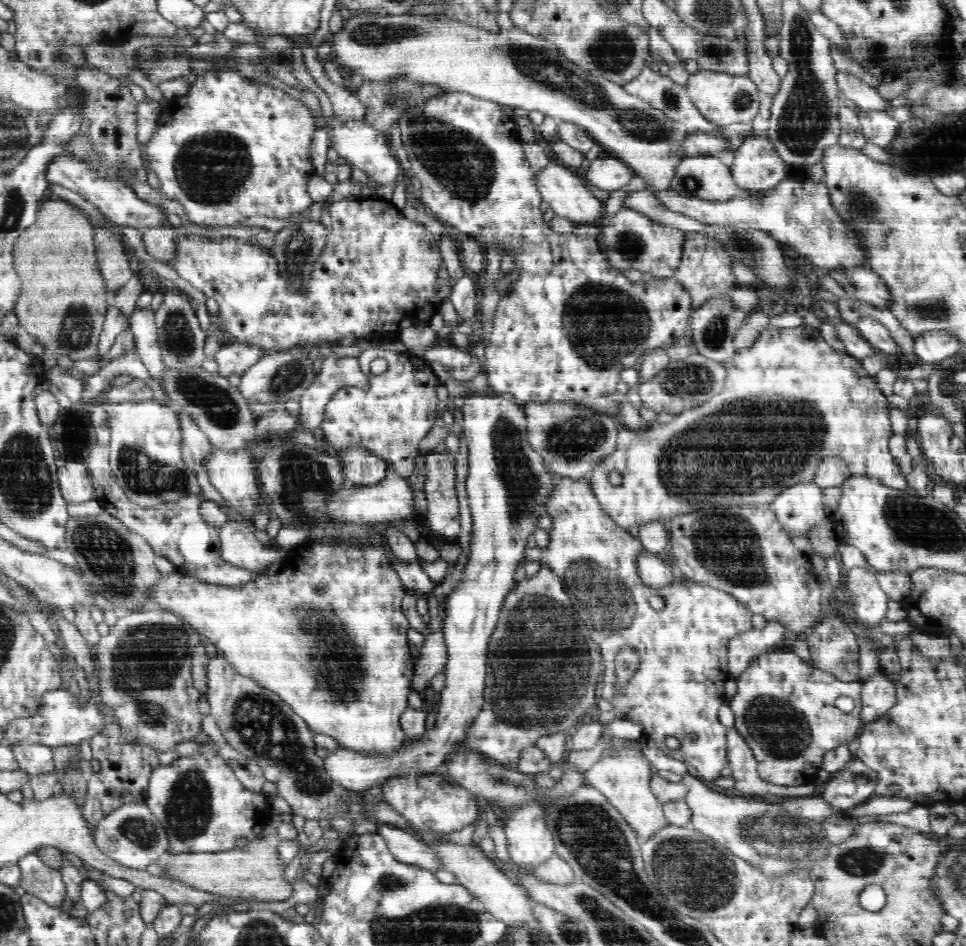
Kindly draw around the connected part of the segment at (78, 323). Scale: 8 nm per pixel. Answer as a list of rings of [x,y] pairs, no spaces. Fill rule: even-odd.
[[[46,197],[37,212],[36,220],[15,242],[14,268],[22,280],[22,290],[14,313],[19,324],[46,350],[58,354],[60,359],[72,361],[98,357],[99,338],[106,318],[106,286],[96,262],[94,228],[90,218],[75,205],[61,198]]]

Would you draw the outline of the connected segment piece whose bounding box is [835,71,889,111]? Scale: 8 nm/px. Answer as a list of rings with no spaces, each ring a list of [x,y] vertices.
[[[838,71],[835,78],[843,100],[855,106],[858,111],[885,110],[889,100],[884,99],[876,88],[868,86],[848,72]]]

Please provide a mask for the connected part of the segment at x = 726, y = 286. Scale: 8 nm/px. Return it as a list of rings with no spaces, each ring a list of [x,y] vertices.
[[[691,233],[685,240],[680,267],[673,278],[684,286],[697,309],[711,299],[726,297],[737,285],[732,262],[735,262],[732,255],[720,245],[718,239],[702,233]]]

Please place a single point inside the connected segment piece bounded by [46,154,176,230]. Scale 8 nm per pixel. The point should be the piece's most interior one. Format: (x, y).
(114, 199)

